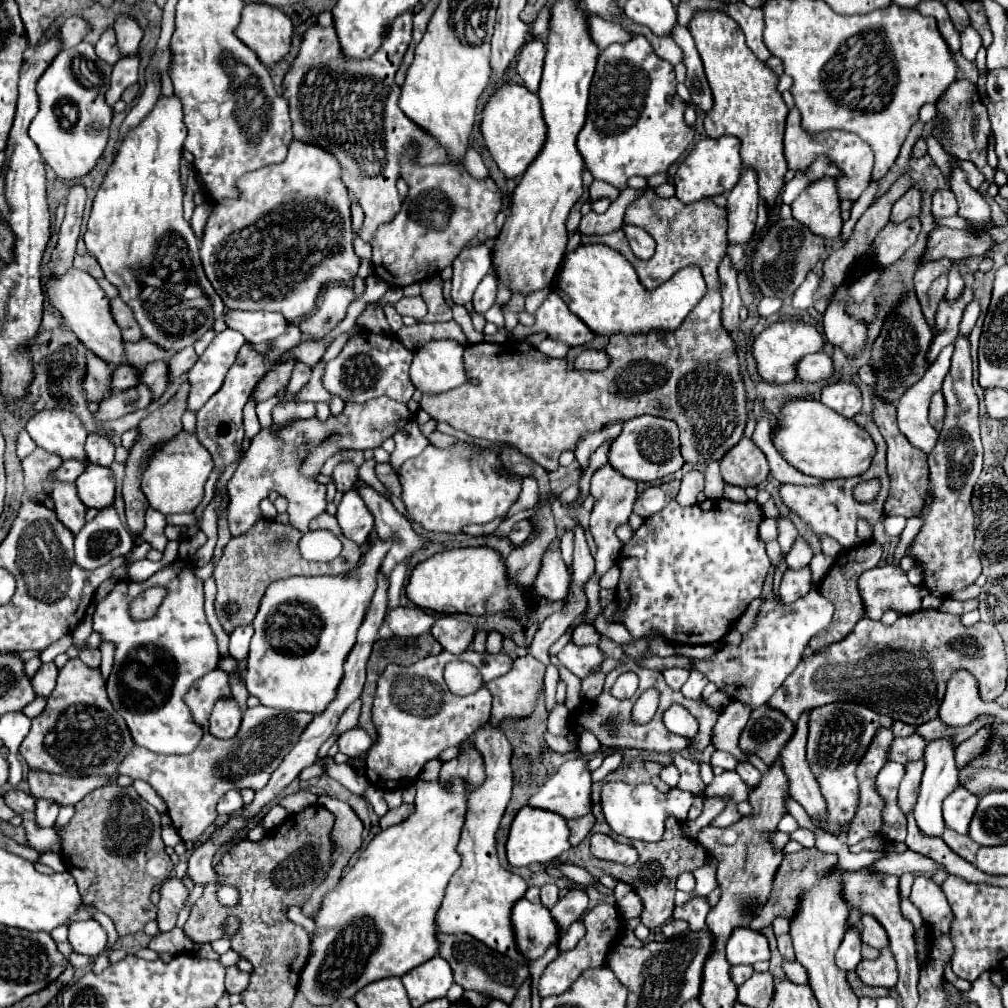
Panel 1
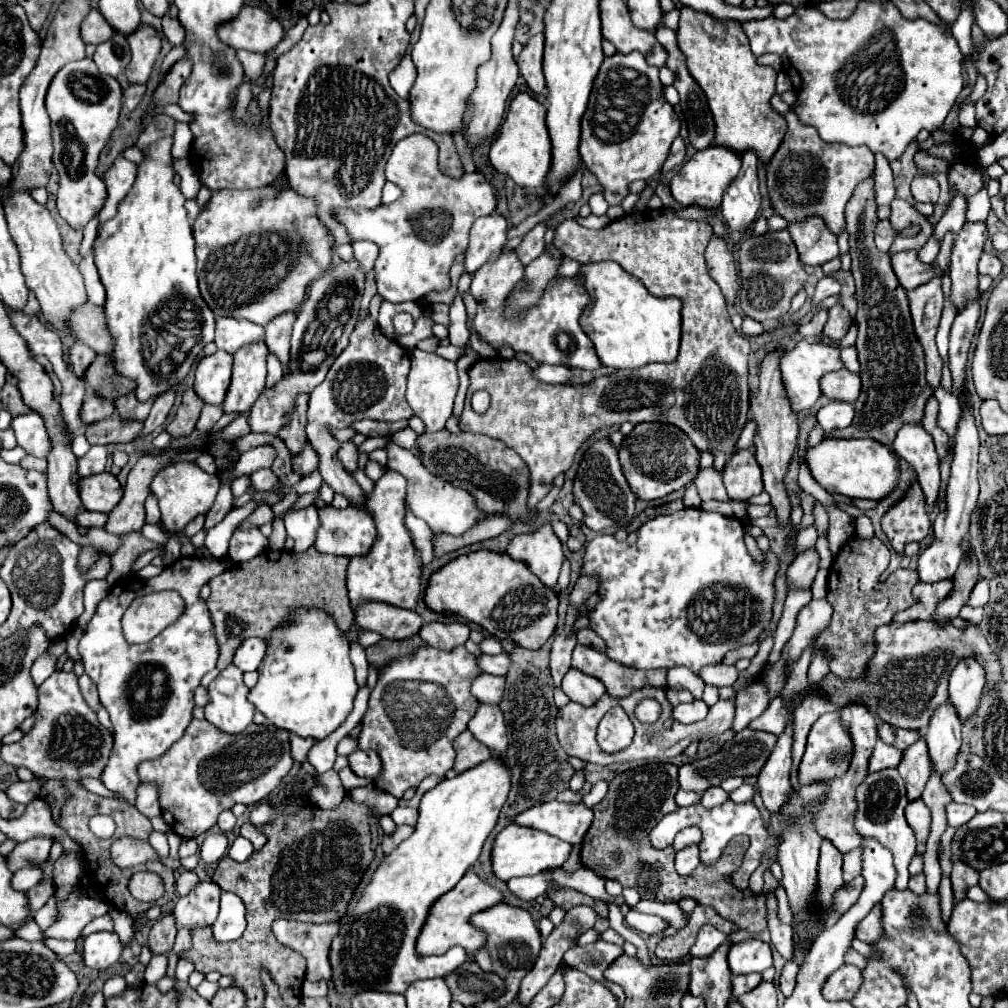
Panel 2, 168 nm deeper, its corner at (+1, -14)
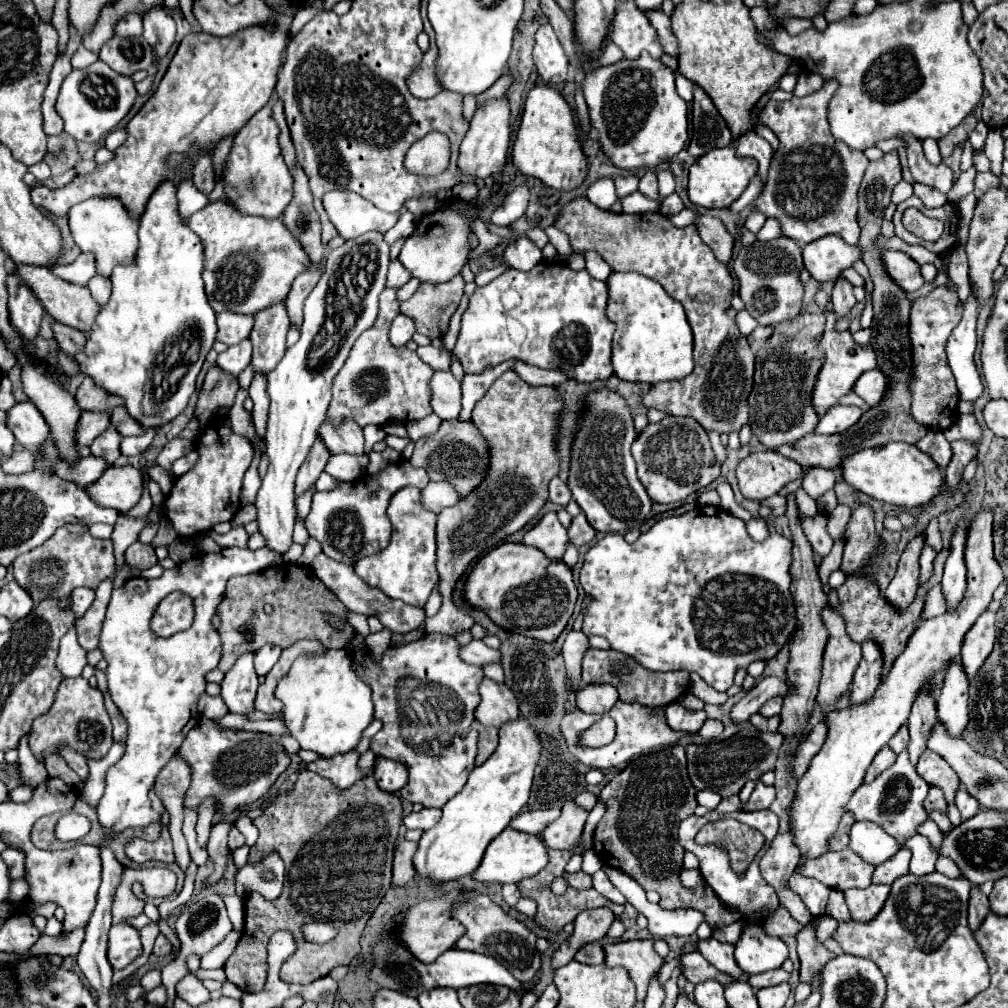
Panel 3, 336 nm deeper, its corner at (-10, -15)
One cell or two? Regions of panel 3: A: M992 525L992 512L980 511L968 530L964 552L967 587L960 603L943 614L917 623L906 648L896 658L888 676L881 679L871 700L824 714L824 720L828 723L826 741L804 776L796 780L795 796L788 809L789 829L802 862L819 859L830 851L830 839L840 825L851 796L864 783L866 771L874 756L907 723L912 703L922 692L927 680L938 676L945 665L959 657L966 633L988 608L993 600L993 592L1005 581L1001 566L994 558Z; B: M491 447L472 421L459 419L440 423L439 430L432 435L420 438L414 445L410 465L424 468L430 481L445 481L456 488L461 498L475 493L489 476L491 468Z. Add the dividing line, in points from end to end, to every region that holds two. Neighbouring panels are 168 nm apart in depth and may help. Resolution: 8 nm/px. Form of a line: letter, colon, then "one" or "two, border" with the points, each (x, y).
A: one
B: one

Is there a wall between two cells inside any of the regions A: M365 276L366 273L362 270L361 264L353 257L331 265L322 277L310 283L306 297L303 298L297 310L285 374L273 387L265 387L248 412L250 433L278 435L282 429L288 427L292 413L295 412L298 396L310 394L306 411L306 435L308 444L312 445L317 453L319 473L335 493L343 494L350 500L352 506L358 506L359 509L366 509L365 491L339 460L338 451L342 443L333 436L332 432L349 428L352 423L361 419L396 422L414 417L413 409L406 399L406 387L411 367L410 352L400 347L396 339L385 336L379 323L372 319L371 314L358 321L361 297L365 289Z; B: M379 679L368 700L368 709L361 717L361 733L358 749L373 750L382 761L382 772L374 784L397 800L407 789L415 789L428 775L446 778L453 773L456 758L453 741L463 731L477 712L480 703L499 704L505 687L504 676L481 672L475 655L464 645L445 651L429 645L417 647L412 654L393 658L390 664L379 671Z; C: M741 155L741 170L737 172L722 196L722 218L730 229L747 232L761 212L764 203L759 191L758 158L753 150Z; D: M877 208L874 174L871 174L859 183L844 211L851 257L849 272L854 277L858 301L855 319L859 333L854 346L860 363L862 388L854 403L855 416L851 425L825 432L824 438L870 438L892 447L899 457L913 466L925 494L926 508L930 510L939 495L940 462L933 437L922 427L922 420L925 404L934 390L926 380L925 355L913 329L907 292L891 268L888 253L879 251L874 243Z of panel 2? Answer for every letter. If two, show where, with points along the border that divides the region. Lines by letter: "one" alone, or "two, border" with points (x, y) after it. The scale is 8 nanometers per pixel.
A: two, border (358, 321), (344, 349), (334, 359), (323, 380), (310, 393)
B: two, border (482, 673), (477, 674), (472, 679), (469, 688), (472, 695), (480, 702)
C: one
D: two, border (921, 424), (905, 424), (894, 436), (891, 446)

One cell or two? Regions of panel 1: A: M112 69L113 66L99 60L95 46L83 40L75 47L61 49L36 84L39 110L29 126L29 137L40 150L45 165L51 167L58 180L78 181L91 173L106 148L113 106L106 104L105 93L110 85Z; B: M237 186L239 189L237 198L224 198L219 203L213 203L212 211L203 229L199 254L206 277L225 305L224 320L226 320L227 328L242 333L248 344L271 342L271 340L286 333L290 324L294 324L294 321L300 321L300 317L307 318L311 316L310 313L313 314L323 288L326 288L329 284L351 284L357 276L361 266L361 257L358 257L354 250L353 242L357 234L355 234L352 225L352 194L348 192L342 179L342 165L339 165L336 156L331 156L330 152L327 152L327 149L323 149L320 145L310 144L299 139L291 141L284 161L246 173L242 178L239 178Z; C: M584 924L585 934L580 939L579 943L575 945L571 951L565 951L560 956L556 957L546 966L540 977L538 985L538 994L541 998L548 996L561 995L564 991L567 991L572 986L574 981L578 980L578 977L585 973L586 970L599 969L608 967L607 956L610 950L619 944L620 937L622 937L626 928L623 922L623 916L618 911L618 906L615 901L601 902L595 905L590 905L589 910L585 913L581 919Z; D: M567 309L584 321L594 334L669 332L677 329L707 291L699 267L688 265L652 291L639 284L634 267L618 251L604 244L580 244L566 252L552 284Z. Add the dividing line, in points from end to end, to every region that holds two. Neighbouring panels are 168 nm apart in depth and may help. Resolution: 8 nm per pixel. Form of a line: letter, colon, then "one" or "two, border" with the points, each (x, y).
A: one
B: two, border (226, 309), (276, 311), (291, 323)
C: one
D: one

